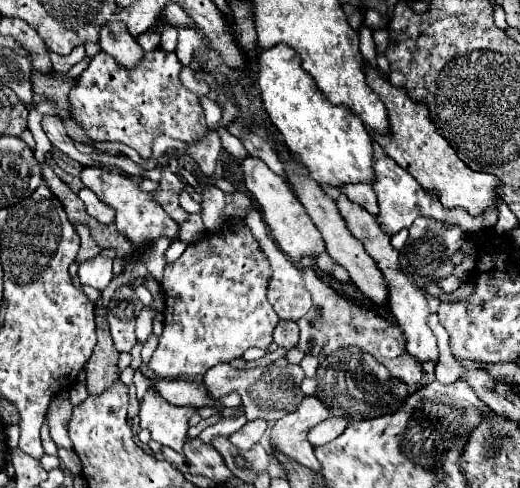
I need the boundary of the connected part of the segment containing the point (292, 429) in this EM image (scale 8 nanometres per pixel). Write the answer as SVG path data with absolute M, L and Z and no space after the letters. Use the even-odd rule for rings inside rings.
M305 397L297 411L279 419L271 429L273 453L285 455L293 463L299 463L311 471L319 471L319 461L313 453L311 443L307 441L307 433L313 425L325 421L327 417L329 411L319 399Z

